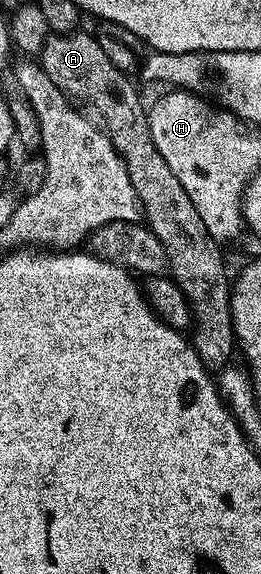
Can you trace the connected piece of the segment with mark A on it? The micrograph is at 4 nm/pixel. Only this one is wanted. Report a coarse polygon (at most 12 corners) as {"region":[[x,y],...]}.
{"region":[[83,29],[37,59],[99,110],[209,369],[237,340],[224,248],[157,153],[132,76]]}

